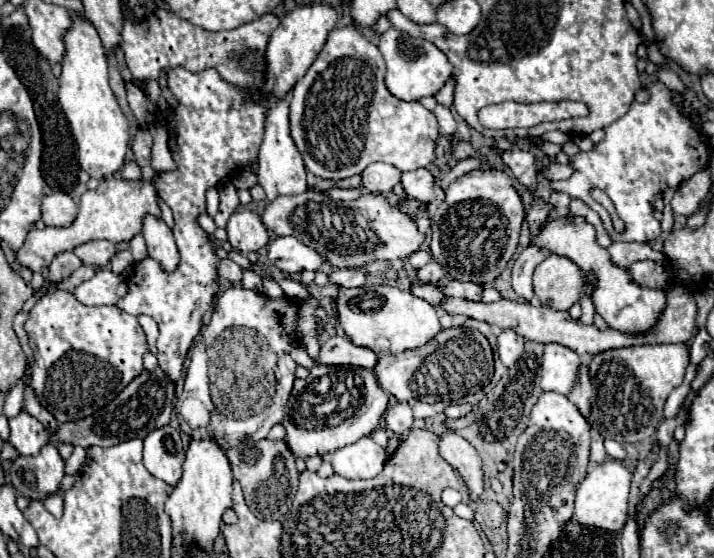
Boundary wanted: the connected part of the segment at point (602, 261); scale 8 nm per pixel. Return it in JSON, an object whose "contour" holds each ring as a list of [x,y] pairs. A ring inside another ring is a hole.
{"contour":[[[532,197],[530,209],[526,213],[528,229],[530,229],[530,245],[536,245],[538,249],[548,249],[554,255],[568,257],[574,261],[582,273],[584,273],[584,287],[592,285],[590,299],[594,303],[594,309],[602,319],[608,323],[608,327],[626,333],[626,335],[644,335],[648,333],[662,317],[666,309],[666,291],[664,289],[650,289],[636,283],[626,267],[618,267],[612,259],[608,249],[600,247],[596,241],[596,229],[586,223],[584,217],[550,217],[554,211],[554,205],[544,201],[542,197]],[[594,273],[596,281],[590,281],[588,275]]]}

